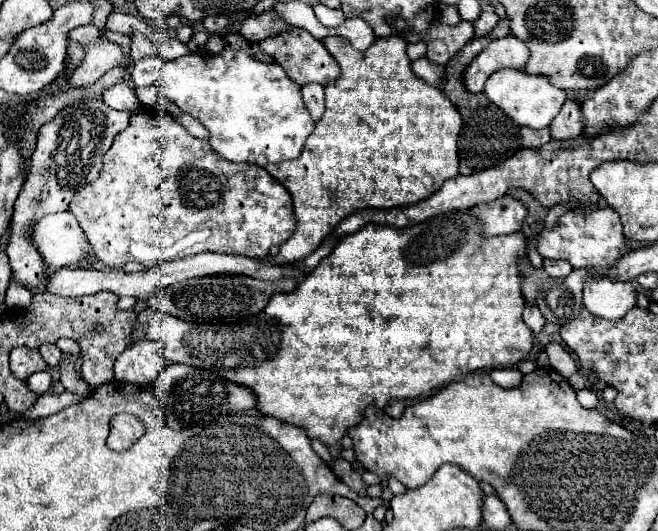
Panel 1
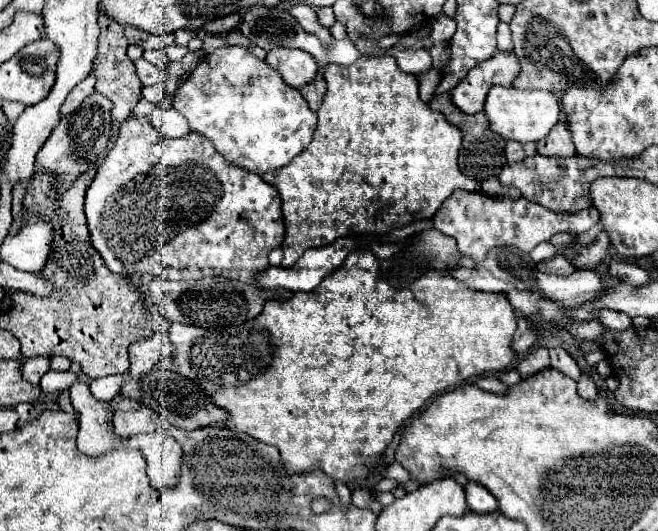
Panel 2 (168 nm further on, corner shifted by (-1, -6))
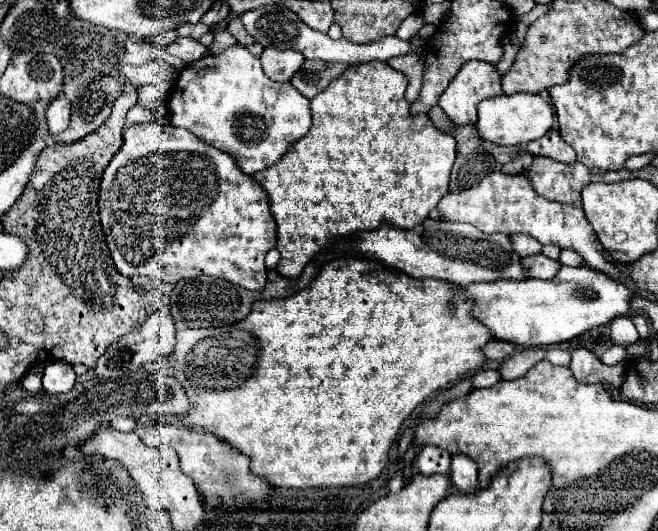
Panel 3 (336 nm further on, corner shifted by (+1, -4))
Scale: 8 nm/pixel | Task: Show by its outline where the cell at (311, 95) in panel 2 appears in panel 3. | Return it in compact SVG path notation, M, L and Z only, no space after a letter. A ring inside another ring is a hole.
M305 59L303 67L293 75L291 85L307 99L319 95L333 79L337 79L351 63L321 63L313 59Z

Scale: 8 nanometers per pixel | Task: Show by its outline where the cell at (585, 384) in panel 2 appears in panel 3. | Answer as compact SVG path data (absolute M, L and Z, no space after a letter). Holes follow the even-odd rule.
M579 347L571 351L569 369L579 383L609 383L613 387L621 387L628 365L628 360L613 366L603 365L597 355L593 355L589 349Z

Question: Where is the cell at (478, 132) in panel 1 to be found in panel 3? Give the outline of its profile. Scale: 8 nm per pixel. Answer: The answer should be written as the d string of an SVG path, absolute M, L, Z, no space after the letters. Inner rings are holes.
M433 107L427 115L431 117L433 125L439 131L455 137L455 141L457 141L457 159L453 165L451 183L449 183L451 193L465 191L467 187L473 187L487 173L491 173L499 167L495 163L495 159L483 151L475 125L471 125L471 123L469 125L453 125L441 107Z

